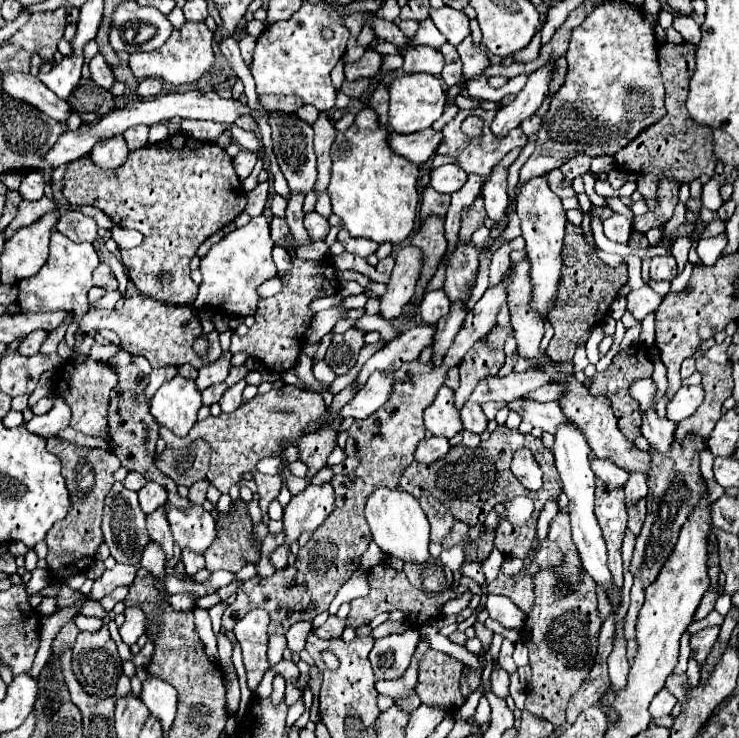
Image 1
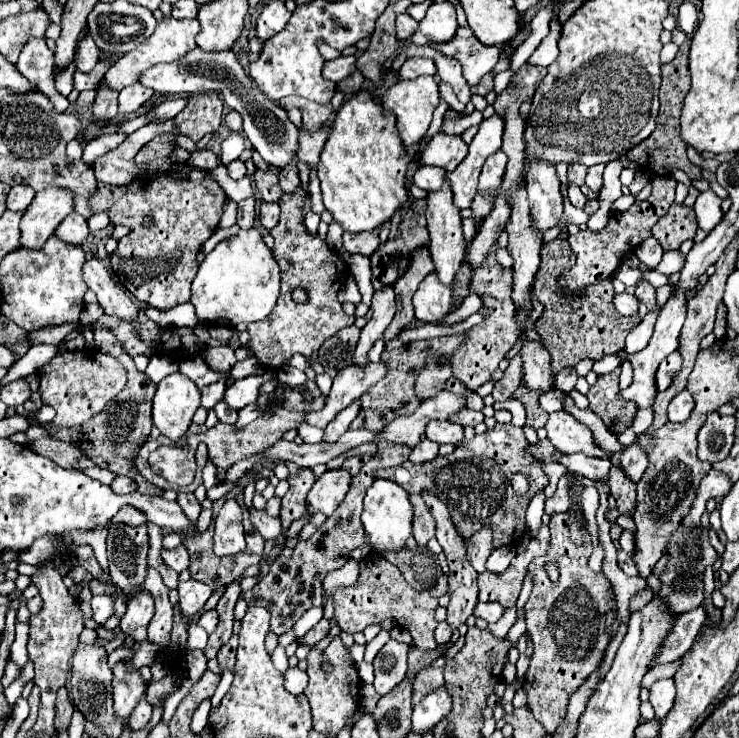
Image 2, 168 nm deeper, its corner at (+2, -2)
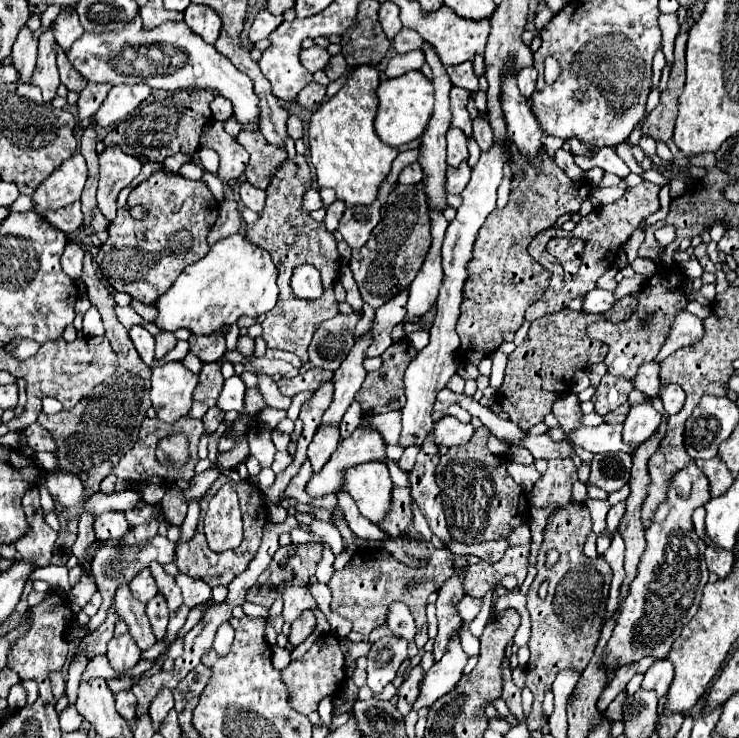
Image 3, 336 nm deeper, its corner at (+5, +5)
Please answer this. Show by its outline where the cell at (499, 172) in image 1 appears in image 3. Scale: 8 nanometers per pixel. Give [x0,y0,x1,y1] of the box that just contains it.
[474,117,490,151]

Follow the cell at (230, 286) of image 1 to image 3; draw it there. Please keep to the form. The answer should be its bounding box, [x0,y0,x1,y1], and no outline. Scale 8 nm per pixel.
[154,233,278,335]

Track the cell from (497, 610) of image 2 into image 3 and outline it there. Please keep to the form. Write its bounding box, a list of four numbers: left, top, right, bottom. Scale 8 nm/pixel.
[458,595,482,623]

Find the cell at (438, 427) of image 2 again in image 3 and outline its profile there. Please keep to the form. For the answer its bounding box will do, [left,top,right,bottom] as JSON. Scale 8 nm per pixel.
[432,415,474,447]

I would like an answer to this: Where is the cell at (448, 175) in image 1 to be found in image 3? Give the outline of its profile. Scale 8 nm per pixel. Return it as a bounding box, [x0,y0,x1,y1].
[398,163,422,185]

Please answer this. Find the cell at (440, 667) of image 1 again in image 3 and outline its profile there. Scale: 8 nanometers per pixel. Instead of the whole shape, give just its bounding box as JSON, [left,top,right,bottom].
[398,665,424,715]

